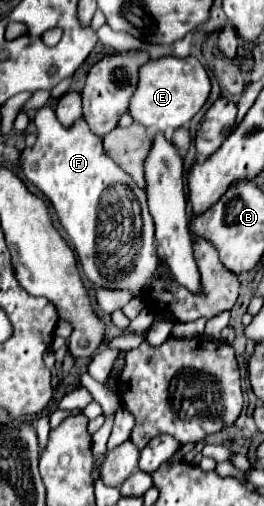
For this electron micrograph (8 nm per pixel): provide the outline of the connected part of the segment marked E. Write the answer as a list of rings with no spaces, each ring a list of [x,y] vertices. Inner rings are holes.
[[[161,57],[157,61],[149,61],[139,69],[139,87],[131,97],[129,113],[131,117],[157,131],[179,129],[185,127],[205,105],[211,93],[211,81],[203,65],[195,57],[177,59],[177,57]]]

